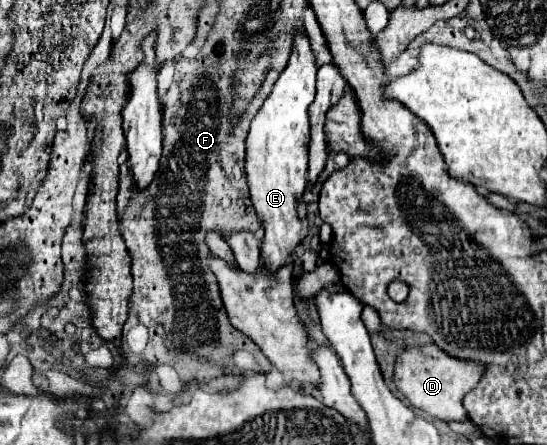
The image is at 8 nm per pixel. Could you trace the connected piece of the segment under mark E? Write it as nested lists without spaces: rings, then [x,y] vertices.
[[[295,29],[289,61],[273,85],[273,91],[251,121],[245,139],[245,175],[249,195],[259,221],[265,223],[265,239],[261,253],[267,261],[267,271],[289,263],[289,253],[307,235],[307,217],[303,191],[307,185],[307,143],[309,143],[309,105],[315,99],[317,53],[313,51],[307,33]]]

